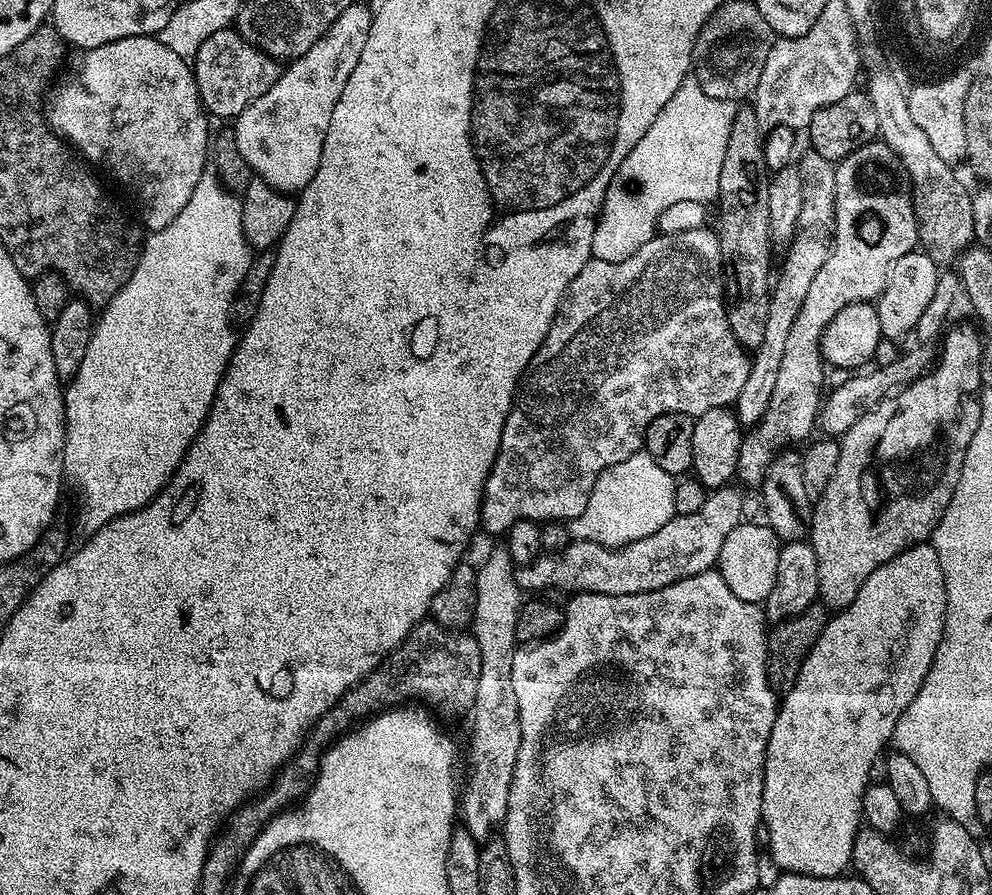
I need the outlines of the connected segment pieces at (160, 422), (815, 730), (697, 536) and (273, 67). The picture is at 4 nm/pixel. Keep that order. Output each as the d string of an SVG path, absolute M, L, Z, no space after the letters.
M206 170L202 174L202 178L198 178L198 186L194 186L194 194L190 194L190 202L186 202L186 206L182 206L182 214L178 214L178 218L174 218L174 222L170 222L170 226L166 226L161 232L153 232L143 241L140 249L140 258L136 261L136 269L134 274L128 281L122 286L122 290L118 290L118 294L114 294L114 298L110 298L110 302L103 305L101 314L99 313L98 319L95 321L92 329L92 337L89 340L89 349L86 350L86 356L84 357L78 372L74 375L72 380L67 381L66 387L63 389L64 393L64 418L66 421L66 431L64 434L64 451L62 453L64 457L64 471L67 479L72 479L74 483L80 487L80 524L85 528L88 534L93 534L99 531L100 528L104 528L112 520L117 520L118 517L124 516L128 512L137 512L139 508L144 508L149 504L154 497L160 495L164 488L167 486L168 481L172 479L172 475L180 469L180 464L184 460L184 456L188 453L188 448L194 441L196 441L196 435L200 433L201 426L204 425L205 420L208 418L208 411L212 409L213 402L216 401L216 391L218 386L222 382L225 370L228 369L228 363L232 357L232 351L236 348L236 342L238 339L238 332L232 329L232 303L236 300L236 291L244 284L244 279L248 276L248 271L252 268L252 255L254 255L253 249L248 243L246 234L242 230L242 210L240 209L241 197L235 193L229 192L224 187L219 178L216 176L215 171Z
M925 542L915 544L914 547L895 556L890 562L878 566L878 570L874 570L874 574L870 574L870 578L866 578L866 582L862 582L854 602L850 602L848 608L837 611L824 625L818 642L814 642L814 646L806 654L806 658L798 670L798 678L794 682L794 686L788 692L783 693L782 699L779 701L774 726L770 730L770 742L766 746L760 819L763 831L765 833L768 831L768 848L772 851L772 860L780 867L781 873L793 872L803 876L830 878L841 875L851 865L856 833L862 828L864 810L862 798L870 783L868 775L871 774L876 759L878 759L877 764L881 759L880 751L886 746L889 747L898 718L902 718L906 706L910 706L914 694L918 694L918 690L934 662L934 654L938 650L940 639L944 633L945 614L946 586L944 585L942 566L938 562L938 554L932 548L931 543Z
M732 487L715 489L711 494L705 495L702 506L696 513L675 515L670 522L666 522L666 526L662 526L662 530L654 534L646 534L646 538L638 538L634 542L623 544L620 548L607 548L598 542L572 540L566 546L566 550L555 554L541 554L533 564L525 564L515 569L516 585L524 594L548 594L548 591L553 588L556 592L568 592L567 594L589 592L590 594L617 596L618 594L642 594L650 590L662 590L662 586L670 586L682 578L711 572L717 567L723 539L742 523L739 492L741 489Z
M231 26L216 31L202 43L194 57L194 71L205 113L213 117L235 118L242 114L242 110L246 110L246 106L262 98L262 94L266 94L274 82L278 82L282 68L274 57L246 42L235 27Z

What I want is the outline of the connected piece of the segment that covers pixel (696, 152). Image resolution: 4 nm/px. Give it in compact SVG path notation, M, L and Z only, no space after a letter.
M689 78L674 90L674 98L662 106L662 114L650 122L650 130L642 134L638 146L626 154L622 166L618 166L616 177L604 195L604 205L600 207L600 216L596 219L593 257L602 262L622 262L622 258L630 258L634 250L646 246L652 237L657 235L656 223L667 208L675 204L684 204L689 200L692 204L700 204L703 200L715 201L719 197L718 173L722 171L722 158L726 158L726 142L730 138L730 126L734 122L737 105L723 100L720 96L711 96L699 79Z

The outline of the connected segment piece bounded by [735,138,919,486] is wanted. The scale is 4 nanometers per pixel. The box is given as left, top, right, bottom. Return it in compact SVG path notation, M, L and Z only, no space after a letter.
M879 138L870 144L863 144L842 158L835 165L835 171L836 196L833 200L836 222L832 248L826 262L811 281L801 310L787 335L786 350L783 351L778 380L770 395L769 405L761 420L741 439L735 475L737 481L741 480L741 485L763 484L768 467L781 449L791 445L788 444L791 440L806 435L812 427L817 427L822 393L825 391L826 363L821 352L824 331L843 307L875 301L886 286L892 264L902 258L902 254L913 251L918 244L919 226L916 224L909 181L890 146Z

